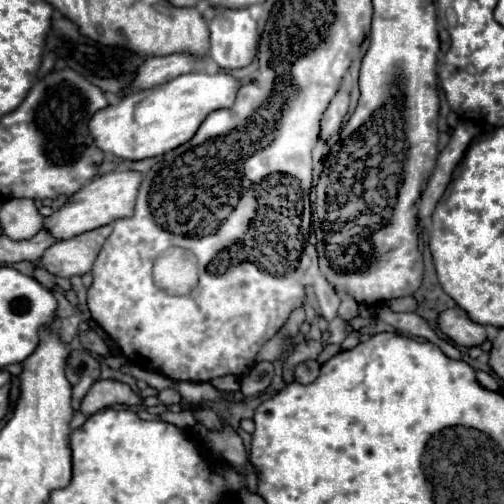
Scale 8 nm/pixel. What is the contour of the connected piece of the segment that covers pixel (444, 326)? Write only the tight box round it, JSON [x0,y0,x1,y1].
[437,308,487,348]

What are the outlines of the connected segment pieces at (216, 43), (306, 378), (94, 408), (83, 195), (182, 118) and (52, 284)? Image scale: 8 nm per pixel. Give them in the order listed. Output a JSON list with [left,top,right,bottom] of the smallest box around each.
[[209,8,257,70],[295,360,321,384],[81,380,129,416],[45,172,141,240],[89,72,239,160],[35,268,57,290]]

